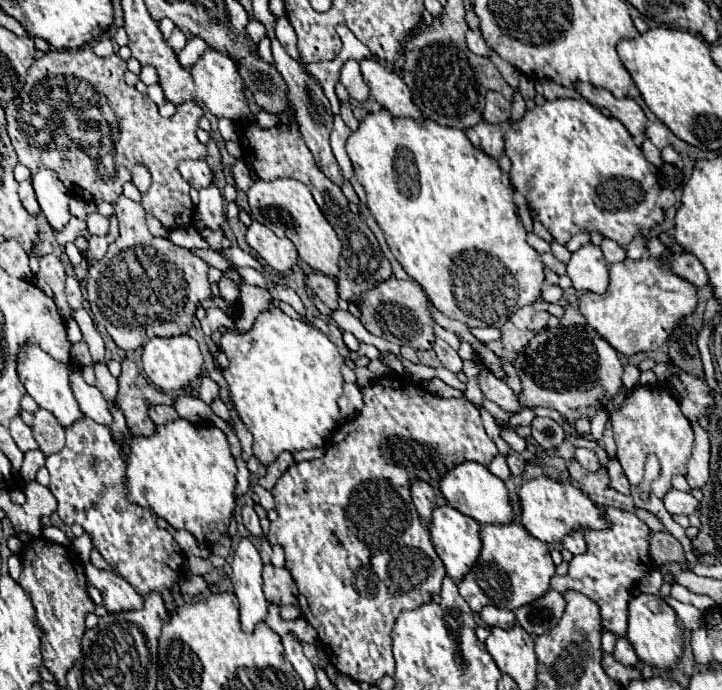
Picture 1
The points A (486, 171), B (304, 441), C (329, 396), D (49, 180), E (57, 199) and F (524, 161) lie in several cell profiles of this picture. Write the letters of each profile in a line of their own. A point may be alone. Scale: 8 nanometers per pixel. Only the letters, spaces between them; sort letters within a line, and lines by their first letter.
A
B C
D E
F

